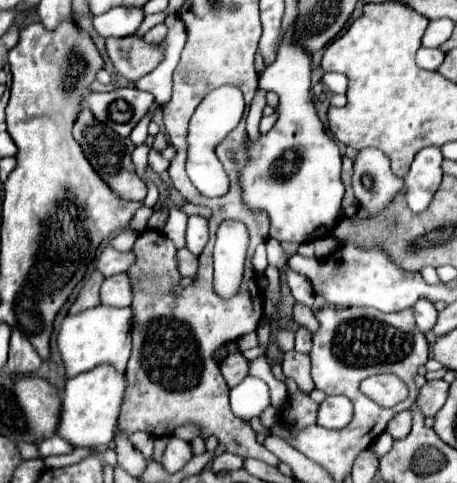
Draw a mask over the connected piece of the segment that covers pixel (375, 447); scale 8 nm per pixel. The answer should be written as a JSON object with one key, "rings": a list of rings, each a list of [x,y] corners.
{"rings":[[[382,433],[372,445],[370,449],[378,455],[378,457],[384,457],[388,453],[388,449],[392,449],[392,437],[388,437],[388,433]]]}

